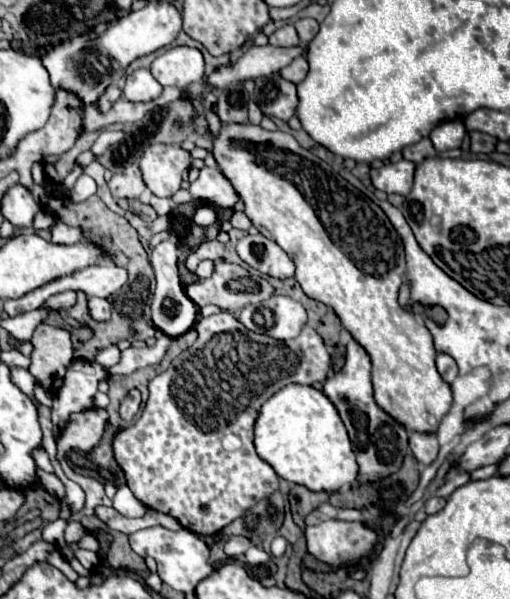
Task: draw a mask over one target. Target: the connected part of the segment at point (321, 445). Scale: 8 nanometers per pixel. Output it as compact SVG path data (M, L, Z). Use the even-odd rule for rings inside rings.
M287 384L261 406L255 420L255 448L259 458L271 464L281 478L315 492L333 492L357 478L355 454L339 412L333 402L313 386Z

